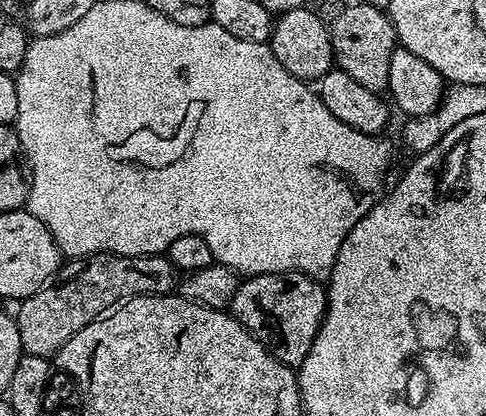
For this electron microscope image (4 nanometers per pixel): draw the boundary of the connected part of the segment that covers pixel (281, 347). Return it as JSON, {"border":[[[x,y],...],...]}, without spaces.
{"border":[[[254,273],[240,282],[228,312],[284,365],[300,367],[325,317],[327,289],[302,273]]]}

